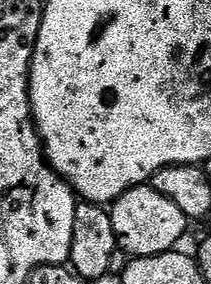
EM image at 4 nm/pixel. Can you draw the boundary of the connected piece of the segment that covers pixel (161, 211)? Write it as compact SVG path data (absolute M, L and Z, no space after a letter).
M152 184L136 186L123 196L119 196L112 203L109 210L111 224L115 224L115 236L117 237L117 249L122 255L130 259L150 258L160 254L168 254L176 251L185 234L185 229L191 226L190 219L183 212L179 212L175 200L167 200L159 192L155 192Z

